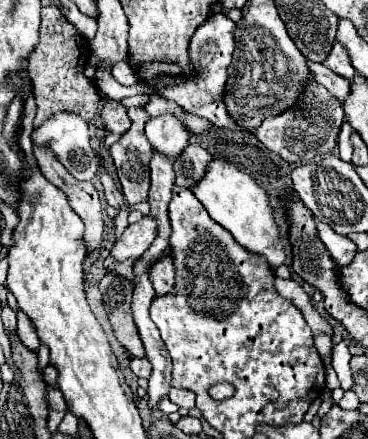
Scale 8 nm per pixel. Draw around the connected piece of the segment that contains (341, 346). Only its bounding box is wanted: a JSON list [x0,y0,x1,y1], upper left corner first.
[331,342,351,390]

